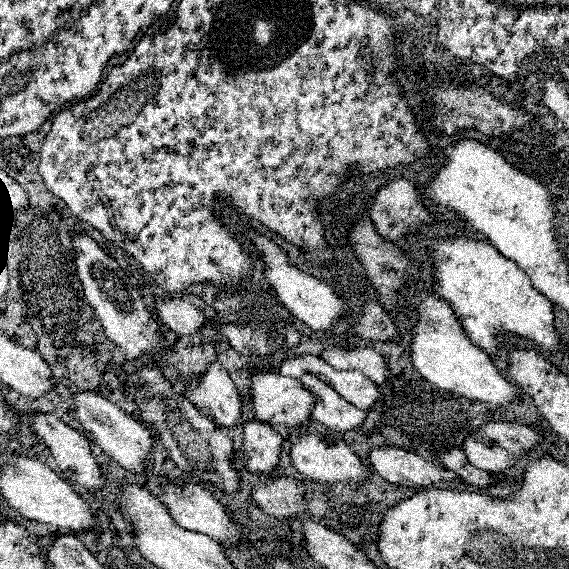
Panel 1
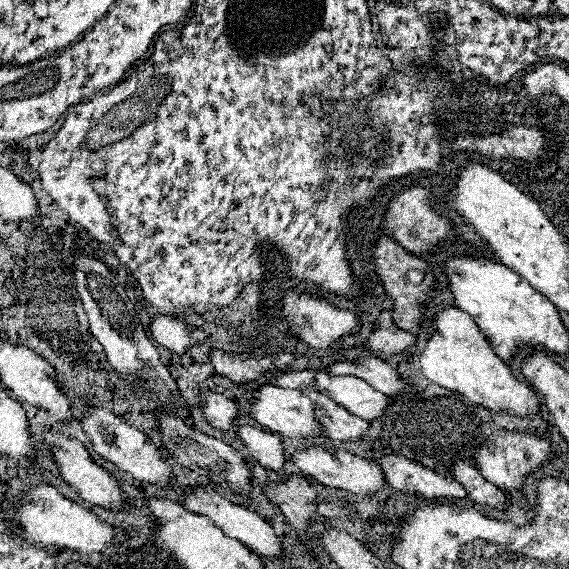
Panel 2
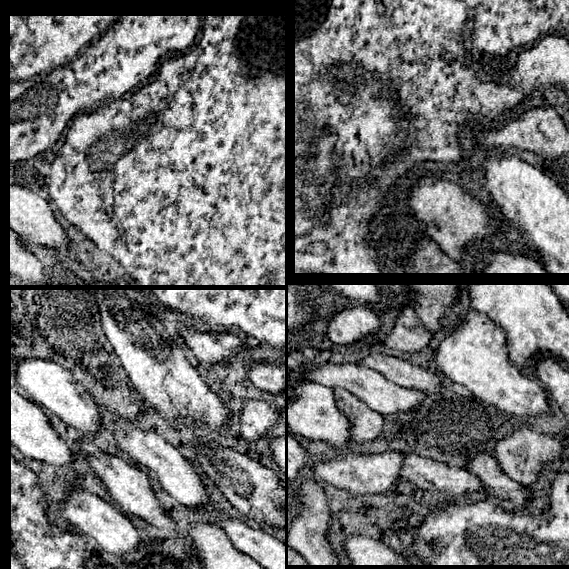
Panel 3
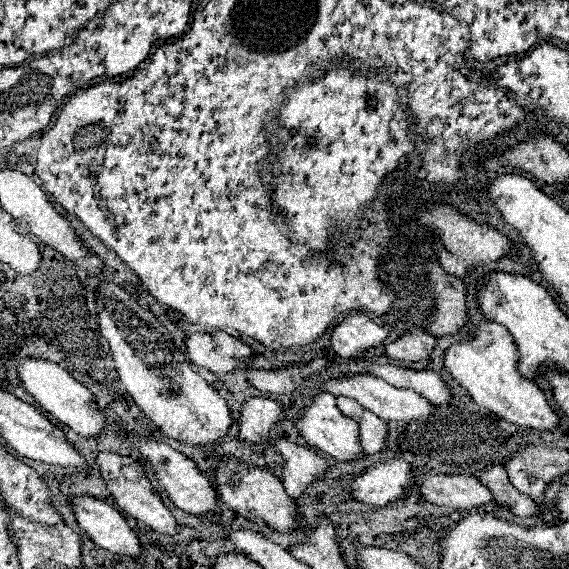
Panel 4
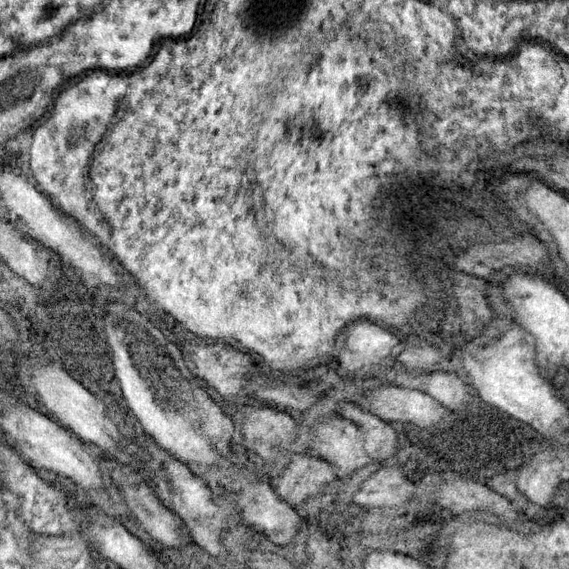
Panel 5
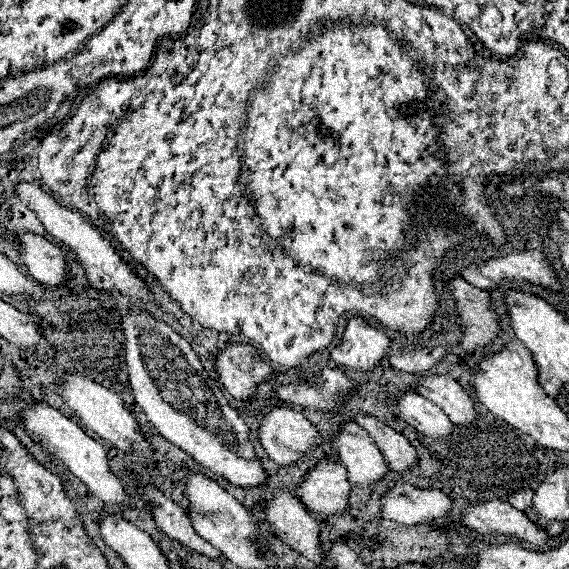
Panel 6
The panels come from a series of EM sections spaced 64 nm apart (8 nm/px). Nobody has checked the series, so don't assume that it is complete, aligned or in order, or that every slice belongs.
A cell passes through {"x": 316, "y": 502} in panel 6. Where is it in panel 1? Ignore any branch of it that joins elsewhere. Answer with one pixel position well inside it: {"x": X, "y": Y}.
{"x": 263, "y": 451}

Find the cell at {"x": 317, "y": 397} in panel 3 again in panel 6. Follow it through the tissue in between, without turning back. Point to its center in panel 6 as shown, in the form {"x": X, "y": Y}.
{"x": 358, "y": 450}

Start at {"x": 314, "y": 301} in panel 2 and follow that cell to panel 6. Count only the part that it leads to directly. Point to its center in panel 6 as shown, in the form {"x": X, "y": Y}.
{"x": 363, "y": 348}

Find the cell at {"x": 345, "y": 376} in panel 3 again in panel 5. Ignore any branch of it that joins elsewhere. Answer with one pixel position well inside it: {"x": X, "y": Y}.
{"x": 397, "y": 404}

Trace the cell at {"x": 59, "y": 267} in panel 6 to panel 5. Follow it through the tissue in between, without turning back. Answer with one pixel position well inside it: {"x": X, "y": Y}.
{"x": 30, "y": 262}

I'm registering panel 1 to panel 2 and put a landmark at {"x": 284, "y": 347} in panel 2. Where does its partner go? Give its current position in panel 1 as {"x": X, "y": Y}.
{"x": 299, "y": 335}

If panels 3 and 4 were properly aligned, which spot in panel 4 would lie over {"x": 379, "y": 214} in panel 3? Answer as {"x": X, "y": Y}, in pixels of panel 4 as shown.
{"x": 369, "y": 226}

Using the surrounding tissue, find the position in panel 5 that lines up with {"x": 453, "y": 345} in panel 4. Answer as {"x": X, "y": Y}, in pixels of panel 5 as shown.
{"x": 460, "y": 343}

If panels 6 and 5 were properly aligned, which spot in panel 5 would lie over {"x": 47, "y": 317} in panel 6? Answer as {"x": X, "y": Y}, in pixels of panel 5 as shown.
{"x": 40, "y": 323}

